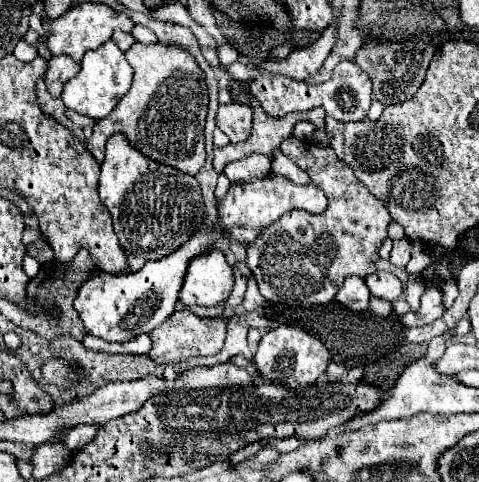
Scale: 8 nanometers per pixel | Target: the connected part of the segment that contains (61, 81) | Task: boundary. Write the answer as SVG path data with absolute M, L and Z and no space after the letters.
M52 56L48 60L48 72L44 76L46 88L50 90L52 96L60 96L64 90L64 84L74 78L80 70L80 64L70 60L68 56Z

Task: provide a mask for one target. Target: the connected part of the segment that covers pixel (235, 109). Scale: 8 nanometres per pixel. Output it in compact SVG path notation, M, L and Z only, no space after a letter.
M224 104L218 108L216 124L230 138L230 142L244 142L252 130L252 106L248 104Z

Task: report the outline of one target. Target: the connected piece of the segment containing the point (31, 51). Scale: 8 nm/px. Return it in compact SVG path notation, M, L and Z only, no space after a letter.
M24 38L18 40L18 44L16 44L16 48L14 48L14 56L16 56L18 60L22 60L22 62L30 62L30 60L36 58L36 54L38 54L36 48L30 46Z

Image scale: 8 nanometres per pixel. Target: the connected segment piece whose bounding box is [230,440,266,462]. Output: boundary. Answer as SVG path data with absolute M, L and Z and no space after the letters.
M263 440L249 444L237 452L234 452L234 454L230 456L230 462L242 462L242 460L245 460L256 454L261 448L264 448L265 445L266 441Z

